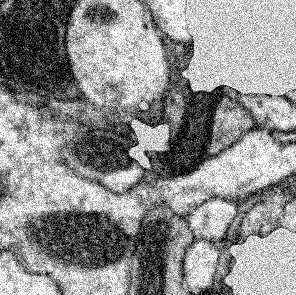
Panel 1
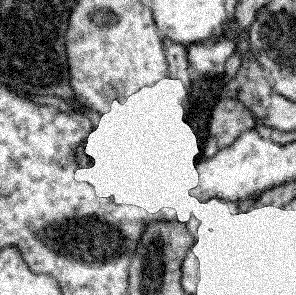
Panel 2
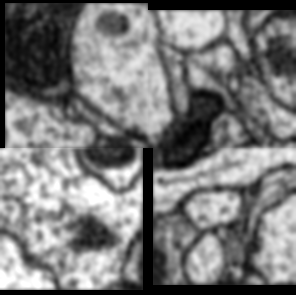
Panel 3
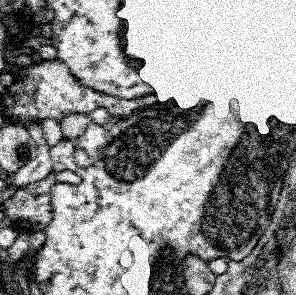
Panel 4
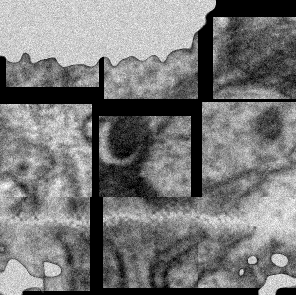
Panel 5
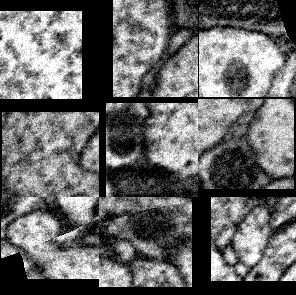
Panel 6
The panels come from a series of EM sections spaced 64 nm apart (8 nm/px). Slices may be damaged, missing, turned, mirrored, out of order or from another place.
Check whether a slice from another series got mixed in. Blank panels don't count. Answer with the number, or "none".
4

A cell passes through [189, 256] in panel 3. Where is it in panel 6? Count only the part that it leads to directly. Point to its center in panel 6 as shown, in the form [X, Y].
[36, 231]

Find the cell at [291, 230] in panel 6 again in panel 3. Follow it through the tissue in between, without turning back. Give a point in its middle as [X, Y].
[281, 47]

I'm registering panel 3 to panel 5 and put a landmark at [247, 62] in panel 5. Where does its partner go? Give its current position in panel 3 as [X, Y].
[43, 67]

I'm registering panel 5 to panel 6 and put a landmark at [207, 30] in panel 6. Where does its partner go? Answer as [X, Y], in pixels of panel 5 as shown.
[270, 85]

